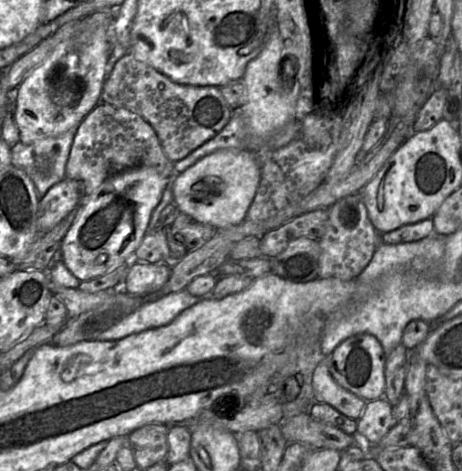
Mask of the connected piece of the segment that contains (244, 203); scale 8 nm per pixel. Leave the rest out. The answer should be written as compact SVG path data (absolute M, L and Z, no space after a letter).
M250 149L215 151L179 173L174 180L173 202L179 212L215 229L241 223L255 197L260 182L260 159Z

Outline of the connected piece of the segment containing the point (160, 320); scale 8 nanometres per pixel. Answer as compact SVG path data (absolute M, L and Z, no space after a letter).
M186 289L165 296L154 297L102 333L98 340L119 340L147 329L165 326L184 310L206 297L208 296L193 296Z

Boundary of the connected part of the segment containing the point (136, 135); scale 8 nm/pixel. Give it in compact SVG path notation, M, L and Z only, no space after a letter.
M101 101L78 126L66 177L84 185L87 197L110 176L137 166L152 167L168 180L175 172L174 162L166 156L155 130L141 115Z

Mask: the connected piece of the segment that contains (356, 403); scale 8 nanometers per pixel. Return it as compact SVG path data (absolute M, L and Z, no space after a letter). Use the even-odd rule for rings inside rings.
M325 356L313 373L313 397L317 403L325 403L343 415L358 420L367 404L363 398L339 385L330 373L329 356Z

